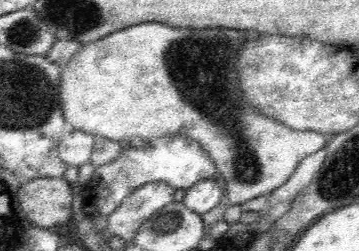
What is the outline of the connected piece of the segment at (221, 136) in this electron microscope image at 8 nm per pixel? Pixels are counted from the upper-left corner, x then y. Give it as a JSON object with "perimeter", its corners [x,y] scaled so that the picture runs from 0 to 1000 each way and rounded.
{"perimeter":[[[387,92],[370,100],[359,116],[337,116],[320,124],[273,163],[231,175],[223,203],[173,267],[170,303],[164,303],[164,406],[184,482],[184,506],[251,530],[259,542],[287,542],[309,562],[365,562],[370,546],[387,554],[421,554],[421,546],[448,546],[448,538],[471,538],[471,530],[501,530],[521,546],[535,546],[543,562],[560,574],[560,586],[588,625],[599,661],[604,661],[604,693],[627,717],[627,745],[632,753],[632,785],[643,817],[671,817],[696,793],[710,793],[721,777],[744,781],[763,753],[783,745],[788,729],[805,717],[816,697],[833,649],[858,618],[877,610],[908,578],[919,542],[889,530],[883,522],[822,522],[799,506],[791,490],[766,482],[749,466],[738,466],[699,426],[688,426],[688,410],[671,394],[671,363],[666,363],[666,307],[655,283],[660,259],[660,211],[677,187],[677,171],[688,163],[682,124],[660,124],[660,116],[487,116],[454,92]]]}

